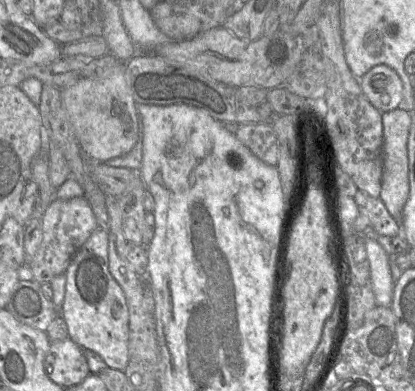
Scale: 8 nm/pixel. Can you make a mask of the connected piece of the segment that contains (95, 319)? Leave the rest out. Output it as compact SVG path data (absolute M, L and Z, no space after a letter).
M101 228L91 234L66 270L61 316L71 340L98 354L108 367L124 371L129 362L129 310L121 286L109 271L108 233Z

